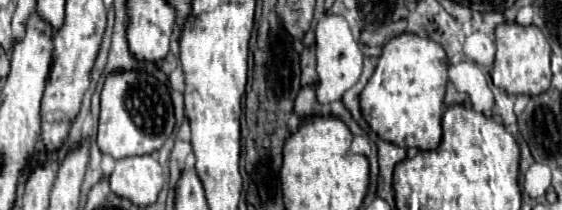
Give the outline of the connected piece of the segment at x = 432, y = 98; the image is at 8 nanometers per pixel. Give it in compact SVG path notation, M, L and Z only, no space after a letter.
M403 32L383 46L379 64L361 92L361 114L371 130L391 144L435 150L441 142L445 86L447 56L443 46L431 38Z

